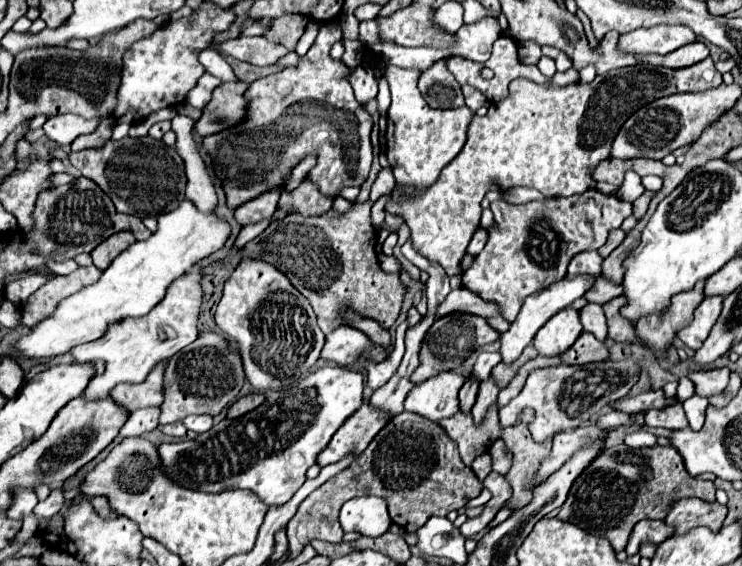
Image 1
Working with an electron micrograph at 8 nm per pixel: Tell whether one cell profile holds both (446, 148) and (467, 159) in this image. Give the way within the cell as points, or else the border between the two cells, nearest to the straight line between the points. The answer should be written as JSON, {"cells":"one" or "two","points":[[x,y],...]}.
{"cells":"two","points":[[398,186],[405,184],[422,189],[434,185],[435,181],[438,181],[441,171],[457,157],[465,146],[467,131],[475,114]]}

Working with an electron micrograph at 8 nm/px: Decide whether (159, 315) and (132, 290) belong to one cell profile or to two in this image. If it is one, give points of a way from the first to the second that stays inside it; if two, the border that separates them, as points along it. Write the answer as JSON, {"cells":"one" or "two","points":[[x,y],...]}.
{"cells":"two","points":[[111,325],[120,323],[128,318],[141,318],[143,315],[147,315],[157,303],[160,303],[166,297],[169,287],[178,279]]}

